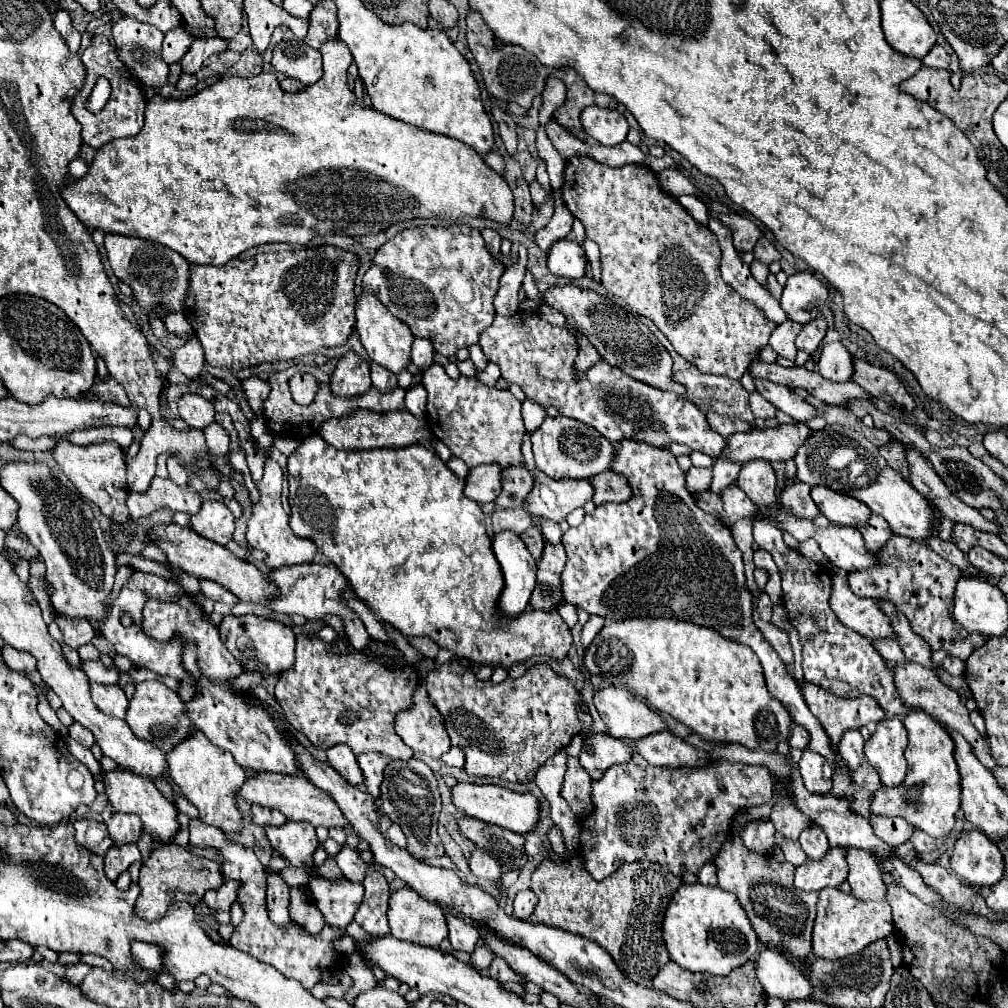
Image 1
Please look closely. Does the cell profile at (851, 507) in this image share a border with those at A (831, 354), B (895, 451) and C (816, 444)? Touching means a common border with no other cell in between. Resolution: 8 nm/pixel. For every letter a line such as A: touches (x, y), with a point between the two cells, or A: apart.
A: apart
B: apart
C: touches (846, 494)

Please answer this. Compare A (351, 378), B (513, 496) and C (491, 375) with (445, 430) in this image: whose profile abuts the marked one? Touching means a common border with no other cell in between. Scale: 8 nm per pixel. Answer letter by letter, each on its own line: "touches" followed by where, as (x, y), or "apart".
A: apart
B: touches (513, 466)
C: touches (482, 383)

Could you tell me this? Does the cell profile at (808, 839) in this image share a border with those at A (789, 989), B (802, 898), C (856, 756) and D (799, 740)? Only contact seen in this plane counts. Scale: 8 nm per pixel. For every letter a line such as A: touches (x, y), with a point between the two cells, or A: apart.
A: apart
B: apart
C: apart
D: apart

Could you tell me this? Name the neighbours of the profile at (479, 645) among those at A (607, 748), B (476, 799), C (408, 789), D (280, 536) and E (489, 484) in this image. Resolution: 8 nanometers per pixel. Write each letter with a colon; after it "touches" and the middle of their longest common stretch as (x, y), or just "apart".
A: apart
B: apart
C: apart
D: touches (300, 535)
E: touches (469, 496)

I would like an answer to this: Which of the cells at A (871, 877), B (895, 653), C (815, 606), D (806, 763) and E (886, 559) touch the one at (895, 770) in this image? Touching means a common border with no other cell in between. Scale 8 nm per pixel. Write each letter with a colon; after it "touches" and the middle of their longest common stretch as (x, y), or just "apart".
A: apart
B: apart
C: touches (894, 715)
D: apart
E: apart

